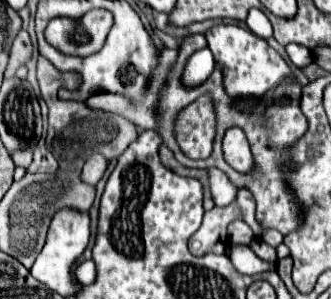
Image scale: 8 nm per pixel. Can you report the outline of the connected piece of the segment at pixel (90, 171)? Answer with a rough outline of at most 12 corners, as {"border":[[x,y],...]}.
{"border":[[102,153],[86,159],[80,179],[96,187],[104,177],[108,159]]}

